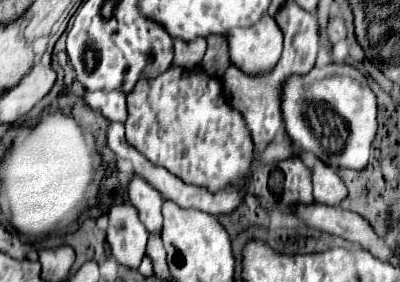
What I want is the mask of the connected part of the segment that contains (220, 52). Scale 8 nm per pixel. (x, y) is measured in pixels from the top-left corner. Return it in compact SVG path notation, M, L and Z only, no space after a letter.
M210 36L208 40L208 48L202 60L202 68L210 74L222 76L224 70L230 66L230 56L228 56L228 42L222 36Z

